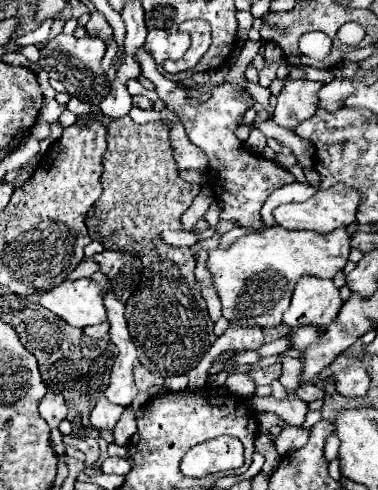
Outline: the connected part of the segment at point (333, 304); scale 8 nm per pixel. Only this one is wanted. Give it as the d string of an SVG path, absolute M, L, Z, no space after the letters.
M304 275L294 287L292 303L284 313L284 323L288 327L326 325L338 315L340 307L340 291L332 281Z

